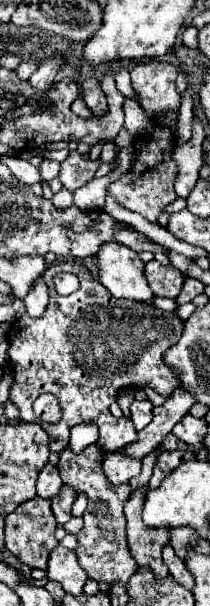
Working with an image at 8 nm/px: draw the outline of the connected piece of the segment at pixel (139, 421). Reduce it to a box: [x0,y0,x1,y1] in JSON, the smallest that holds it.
[130,401,152,431]

